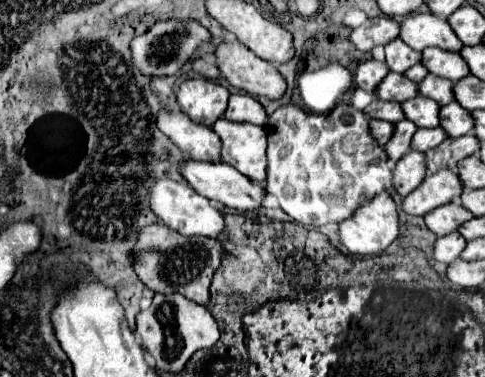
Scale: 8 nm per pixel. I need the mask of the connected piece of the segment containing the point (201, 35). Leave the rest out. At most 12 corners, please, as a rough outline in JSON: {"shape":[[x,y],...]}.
{"shape":[[158,21],[130,43],[146,77],[170,77],[212,41],[198,21]]}

